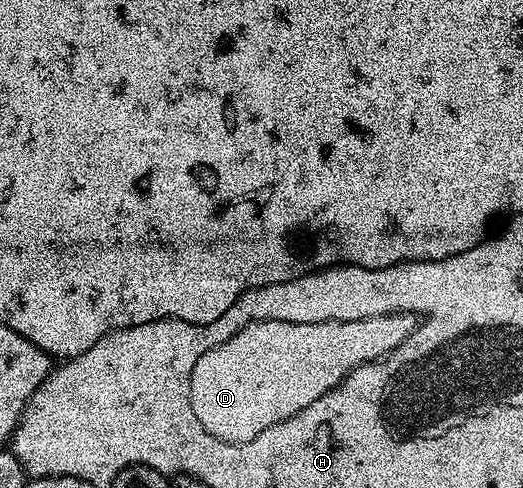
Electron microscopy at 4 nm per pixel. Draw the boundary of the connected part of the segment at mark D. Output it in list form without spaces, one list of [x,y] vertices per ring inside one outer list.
[[[253,321],[248,323],[232,339],[212,347],[192,367],[190,376],[190,402],[196,419],[204,431],[212,434],[217,441],[227,441],[233,445],[246,445],[256,435],[284,423],[292,415],[304,411],[308,403],[316,403],[326,393],[333,393],[345,381],[349,373],[361,365],[370,364],[385,354],[382,349],[370,351],[358,343],[344,343],[344,333],[340,329],[321,329],[320,323],[284,323],[283,321]]]

